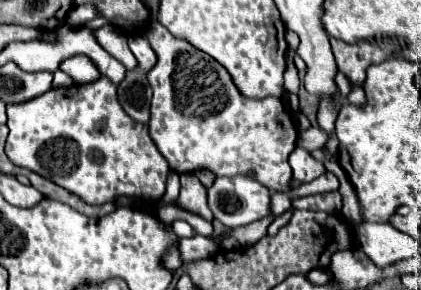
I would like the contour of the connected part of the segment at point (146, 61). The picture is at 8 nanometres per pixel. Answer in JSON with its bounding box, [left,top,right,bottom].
[130,35,156,71]

